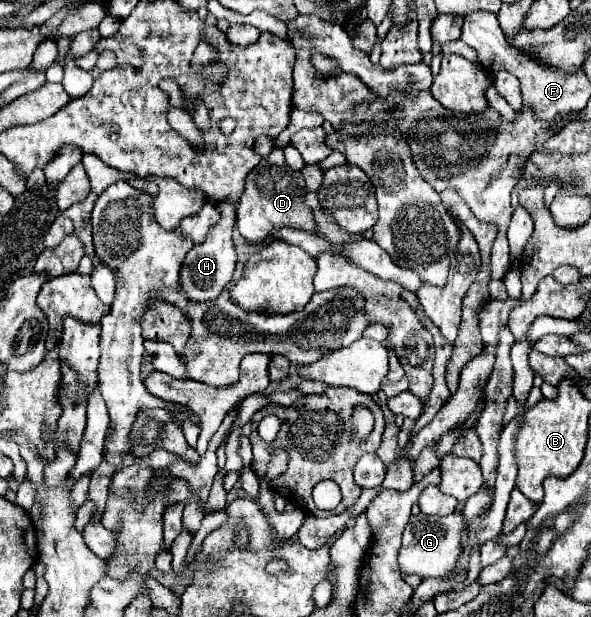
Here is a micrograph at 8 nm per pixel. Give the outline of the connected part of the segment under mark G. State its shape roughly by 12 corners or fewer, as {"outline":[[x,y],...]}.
{"outline":[[461,514],[411,516],[401,574],[447,576],[461,554]]}

